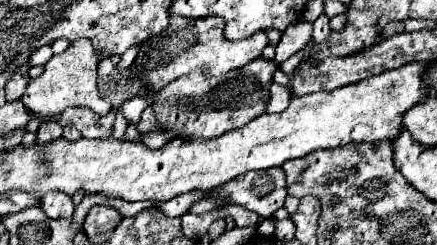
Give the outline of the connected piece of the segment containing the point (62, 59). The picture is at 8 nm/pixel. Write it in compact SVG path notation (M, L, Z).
M88 39L72 41L64 53L54 55L44 65L44 73L38 79L30 79L22 95L22 103L26 103L26 107L32 113L44 119L54 119L58 113L62 113L68 107L88 107L100 117L104 117L112 111L112 103L102 101L98 95L96 67L98 67L98 57L96 57L96 51L92 49L92 43Z

